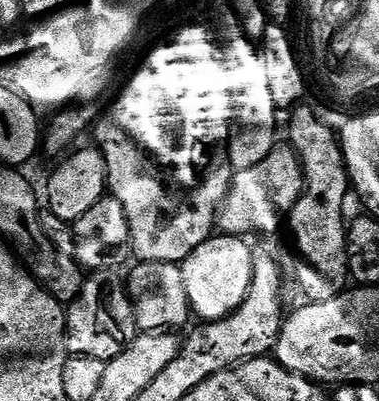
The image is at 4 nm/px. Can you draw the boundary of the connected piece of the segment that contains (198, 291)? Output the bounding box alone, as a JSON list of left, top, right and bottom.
[180,235,253,322]

